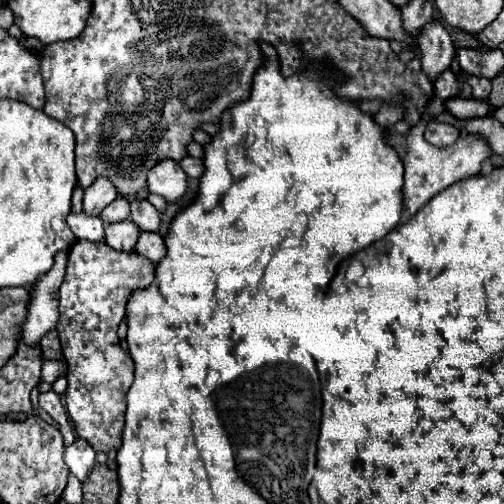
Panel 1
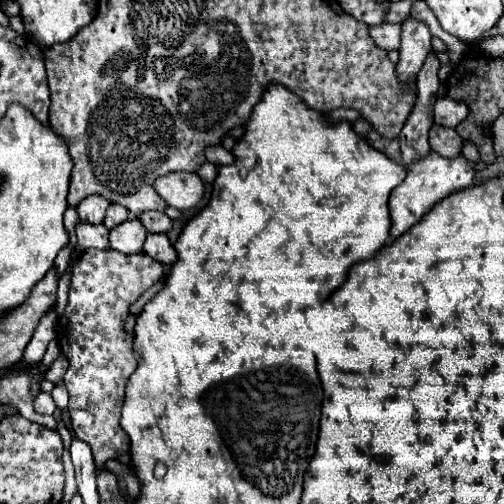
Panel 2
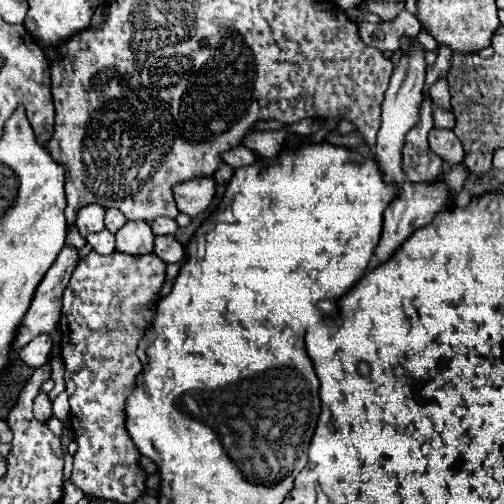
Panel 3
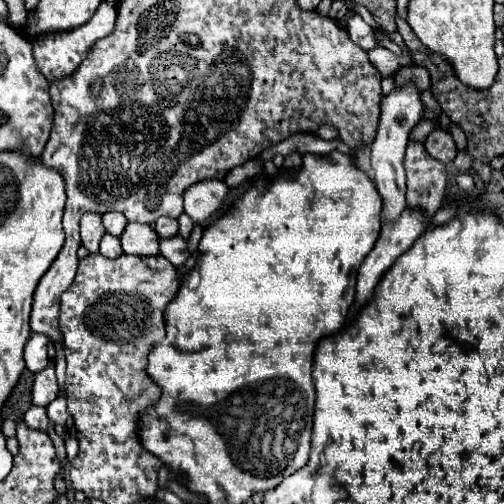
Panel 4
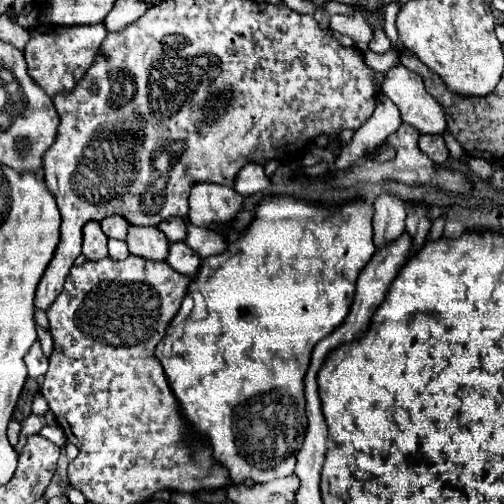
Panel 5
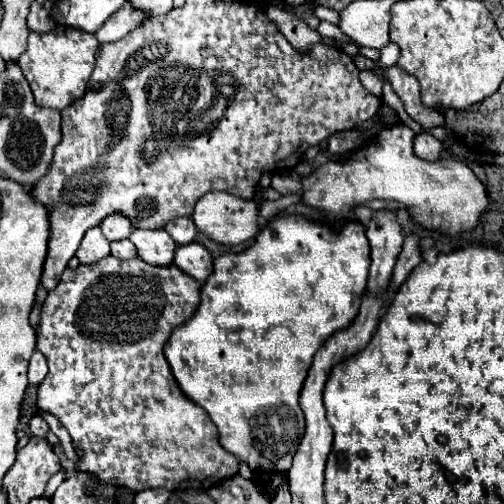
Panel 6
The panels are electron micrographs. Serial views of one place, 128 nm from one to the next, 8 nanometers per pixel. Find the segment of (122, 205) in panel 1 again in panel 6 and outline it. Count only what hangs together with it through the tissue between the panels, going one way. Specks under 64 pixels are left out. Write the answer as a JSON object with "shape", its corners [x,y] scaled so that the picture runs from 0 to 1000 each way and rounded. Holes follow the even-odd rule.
{"shape":[[[222,425],[222,429],[214,429],[214,433],[202,437],[198,456],[202,456],[202,464],[206,464],[210,476],[226,480],[226,476],[246,476],[246,472],[254,472],[258,460],[262,460],[262,444],[258,444],[258,437],[254,437],[250,429]]]}

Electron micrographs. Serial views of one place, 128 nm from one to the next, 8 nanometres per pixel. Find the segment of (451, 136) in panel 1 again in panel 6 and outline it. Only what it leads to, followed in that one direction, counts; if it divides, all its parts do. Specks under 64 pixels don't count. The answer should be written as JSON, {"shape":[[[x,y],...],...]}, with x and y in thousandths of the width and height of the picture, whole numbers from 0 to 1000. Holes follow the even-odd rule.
{"shape":[[[829,266],[825,278],[821,278],[821,306],[833,317],[861,321],[861,317],[869,317],[877,310],[877,282],[865,278],[853,266]]]}

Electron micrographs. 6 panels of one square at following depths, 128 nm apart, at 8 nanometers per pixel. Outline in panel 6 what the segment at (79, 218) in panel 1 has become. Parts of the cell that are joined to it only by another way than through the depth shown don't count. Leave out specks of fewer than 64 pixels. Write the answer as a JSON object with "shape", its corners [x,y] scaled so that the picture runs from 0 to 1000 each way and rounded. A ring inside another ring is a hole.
{"shape":[[[234,476],[234,480],[222,480],[218,484],[222,492],[222,508],[238,512],[238,516],[254,516],[254,512],[266,512],[274,500],[266,492],[266,484],[258,476]]]}

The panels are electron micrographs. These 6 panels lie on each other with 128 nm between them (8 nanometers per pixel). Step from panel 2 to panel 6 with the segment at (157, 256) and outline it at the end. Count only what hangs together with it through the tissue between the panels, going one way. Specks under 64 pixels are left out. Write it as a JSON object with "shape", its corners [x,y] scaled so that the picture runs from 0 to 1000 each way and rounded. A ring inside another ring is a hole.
{"shape":[[[381,480],[381,484],[353,488],[349,508],[345,508],[345,524],[357,536],[365,536],[369,544],[377,544],[381,552],[405,560],[421,544],[425,512],[421,512],[421,500],[409,488]]]}

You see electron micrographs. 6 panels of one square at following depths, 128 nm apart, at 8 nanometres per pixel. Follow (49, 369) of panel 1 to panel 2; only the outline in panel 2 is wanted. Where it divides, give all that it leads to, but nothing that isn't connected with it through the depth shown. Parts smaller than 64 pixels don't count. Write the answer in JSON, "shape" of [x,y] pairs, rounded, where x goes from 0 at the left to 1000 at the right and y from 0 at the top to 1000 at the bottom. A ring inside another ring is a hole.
{"shape":[[[119,702],[115,714],[103,722],[103,734],[95,734],[91,750],[95,750],[99,758],[115,762],[115,758],[123,758],[123,750],[127,750],[127,742],[131,742],[131,730],[135,730],[135,710],[131,710],[127,702]]]}

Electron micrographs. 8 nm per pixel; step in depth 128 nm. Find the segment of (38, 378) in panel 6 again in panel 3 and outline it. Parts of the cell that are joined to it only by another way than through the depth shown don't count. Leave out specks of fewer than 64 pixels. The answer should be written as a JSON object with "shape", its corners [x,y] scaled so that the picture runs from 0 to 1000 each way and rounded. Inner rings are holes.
{"shape":[[[79,663],[63,679],[56,679],[48,690],[40,690],[36,706],[56,726],[83,730],[95,718],[95,710],[99,710],[99,690],[103,690],[99,667],[95,663]]]}

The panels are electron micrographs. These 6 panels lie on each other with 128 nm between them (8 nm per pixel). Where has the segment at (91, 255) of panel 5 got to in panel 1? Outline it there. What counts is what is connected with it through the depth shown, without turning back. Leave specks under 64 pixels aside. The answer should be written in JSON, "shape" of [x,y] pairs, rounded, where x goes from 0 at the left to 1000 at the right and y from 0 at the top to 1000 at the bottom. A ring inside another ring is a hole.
{"shape":[[[190,357],[179,373],[167,377],[167,421],[175,429],[198,429],[198,421],[230,393],[230,377],[222,377],[222,365],[214,357]]]}

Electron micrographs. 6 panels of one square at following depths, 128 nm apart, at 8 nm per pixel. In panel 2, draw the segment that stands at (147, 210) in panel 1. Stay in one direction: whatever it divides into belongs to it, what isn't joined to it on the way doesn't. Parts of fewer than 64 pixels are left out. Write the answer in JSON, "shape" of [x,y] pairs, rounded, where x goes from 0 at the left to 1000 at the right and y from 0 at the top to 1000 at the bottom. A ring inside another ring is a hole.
{"shape":[[[282,421],[278,425],[282,444],[290,448],[294,460],[333,460],[341,452],[341,437],[325,421]]]}

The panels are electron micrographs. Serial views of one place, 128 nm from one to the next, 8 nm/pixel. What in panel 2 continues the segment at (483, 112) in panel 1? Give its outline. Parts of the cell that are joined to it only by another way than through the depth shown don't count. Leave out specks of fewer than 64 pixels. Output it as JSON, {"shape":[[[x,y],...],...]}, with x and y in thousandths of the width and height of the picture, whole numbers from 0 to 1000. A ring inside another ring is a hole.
{"shape":[[[873,194],[861,206],[861,238],[873,250],[905,254],[921,234],[929,230],[929,210],[921,202],[897,198],[897,194]]]}

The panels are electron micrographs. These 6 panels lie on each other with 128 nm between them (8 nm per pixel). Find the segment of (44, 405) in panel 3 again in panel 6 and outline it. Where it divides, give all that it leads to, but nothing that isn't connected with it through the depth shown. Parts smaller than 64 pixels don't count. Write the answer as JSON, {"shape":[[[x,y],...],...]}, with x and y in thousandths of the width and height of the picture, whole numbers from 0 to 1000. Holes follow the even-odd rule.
{"shape":[[[75,821],[60,833],[60,845],[56,845],[56,849],[60,849],[60,857],[63,857],[67,865],[79,865],[79,869],[91,869],[91,861],[95,861],[95,853],[99,853],[95,841],[91,841],[91,833],[87,833],[83,825],[75,825]]]}

